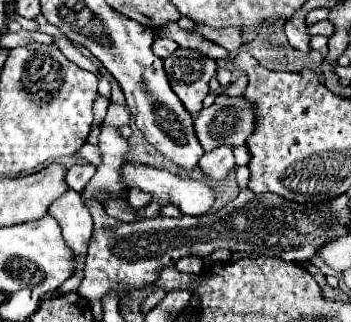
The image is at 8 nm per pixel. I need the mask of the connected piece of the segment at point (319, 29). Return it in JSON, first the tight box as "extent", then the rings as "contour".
{"extent":[308,19,334,37],"contour":[[[326,19],[326,21],[320,21],[320,23],[314,23],[312,27],[308,27],[310,35],[324,35],[324,37],[330,37],[334,33],[334,25]]]}

